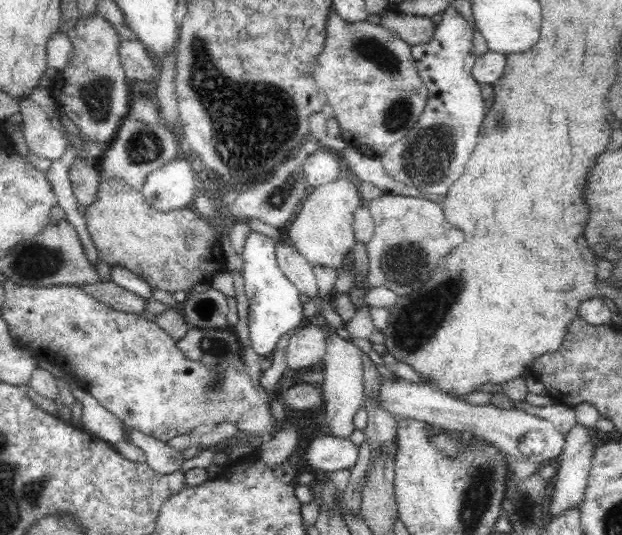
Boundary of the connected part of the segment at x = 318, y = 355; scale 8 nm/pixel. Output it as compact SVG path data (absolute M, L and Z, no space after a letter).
M309 324L293 334L285 348L285 359L290 373L300 368L323 362L327 347L327 334L316 325Z

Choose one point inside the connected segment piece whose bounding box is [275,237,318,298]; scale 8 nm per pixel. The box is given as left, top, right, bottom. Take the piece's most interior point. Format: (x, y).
(298, 270)

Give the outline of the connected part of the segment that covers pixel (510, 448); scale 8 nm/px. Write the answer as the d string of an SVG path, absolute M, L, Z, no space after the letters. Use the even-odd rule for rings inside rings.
M382 378L376 399L388 414L397 420L416 420L430 424L433 428L444 429L446 432L458 432L472 435L488 442L491 446L506 453L513 461L546 463L549 459L561 455L565 448L565 436L549 421L518 410L505 410L504 407L474 406L462 399L446 394L428 383L409 383L404 379ZM530 430L538 430L546 438L546 448L538 456L526 456L518 449L520 438Z

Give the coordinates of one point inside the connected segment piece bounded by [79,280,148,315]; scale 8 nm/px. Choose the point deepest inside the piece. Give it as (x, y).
(120, 299)

